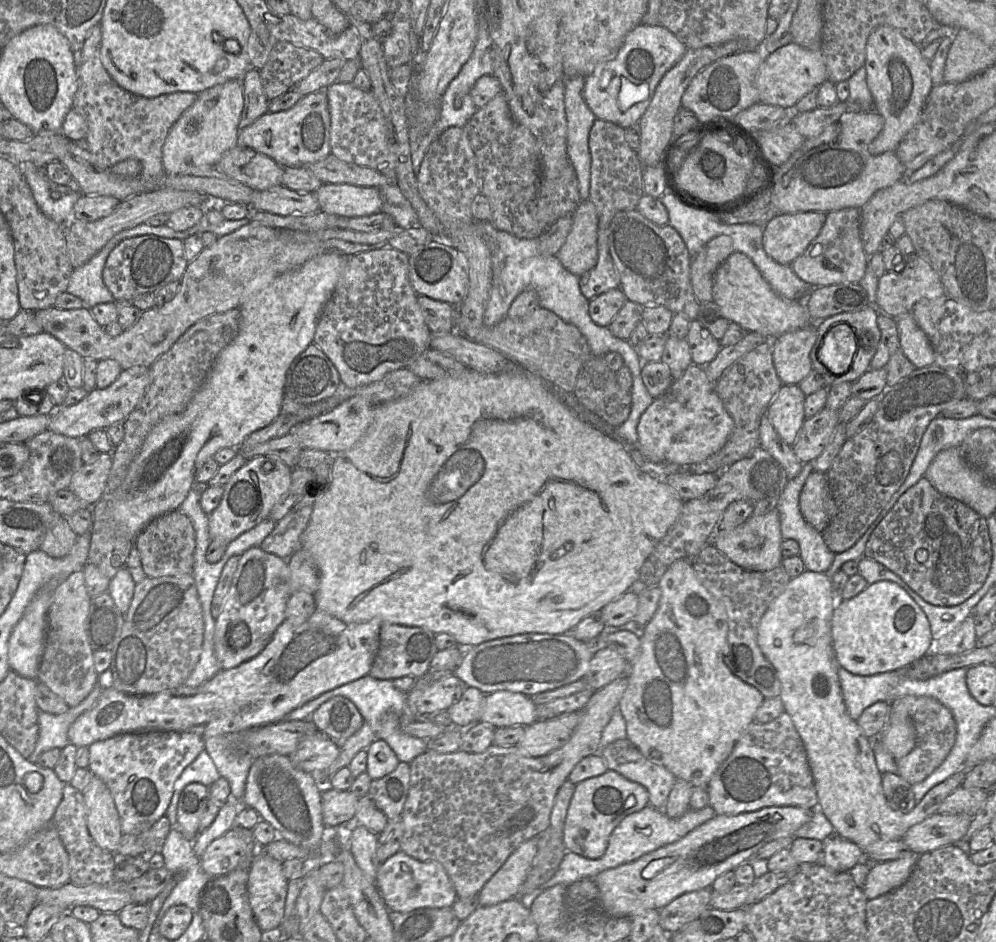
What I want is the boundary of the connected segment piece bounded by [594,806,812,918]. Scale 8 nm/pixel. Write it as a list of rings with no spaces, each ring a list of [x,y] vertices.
[[[791,806],[764,807],[737,815],[715,815],[680,840],[645,854],[635,861],[599,873],[594,882],[599,889],[601,907],[613,917],[633,918],[651,909],[660,910],[688,892],[711,888],[716,878],[751,860],[767,843],[779,838],[795,837],[795,832],[806,824],[811,816],[812,810]]]

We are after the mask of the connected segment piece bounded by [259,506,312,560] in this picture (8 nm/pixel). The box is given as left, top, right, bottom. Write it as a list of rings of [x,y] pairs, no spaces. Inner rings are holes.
[[[303,506],[291,510],[279,520],[272,532],[259,546],[265,552],[276,555],[282,559],[289,559],[300,545],[300,538],[306,529],[312,506]]]

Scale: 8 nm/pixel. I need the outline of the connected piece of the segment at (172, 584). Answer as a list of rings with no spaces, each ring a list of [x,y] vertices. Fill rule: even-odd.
[[[194,574],[145,577],[135,585],[120,636],[111,653],[116,690],[132,695],[156,694],[184,685],[202,651],[204,620]]]

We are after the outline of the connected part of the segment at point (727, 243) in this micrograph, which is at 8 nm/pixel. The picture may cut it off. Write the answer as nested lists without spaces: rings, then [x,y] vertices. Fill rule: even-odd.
[[[718,235],[690,258],[690,282],[699,303],[712,302],[713,276],[718,266],[734,252],[733,240]]]

